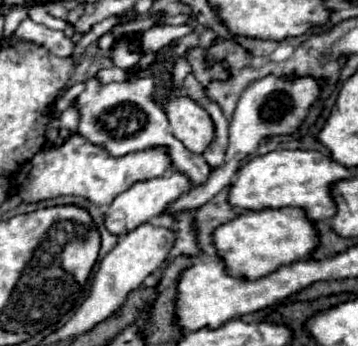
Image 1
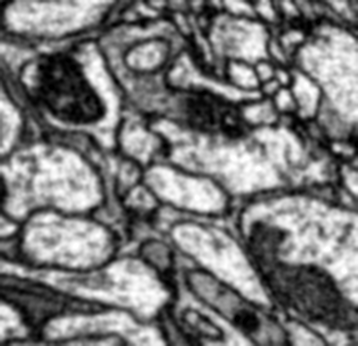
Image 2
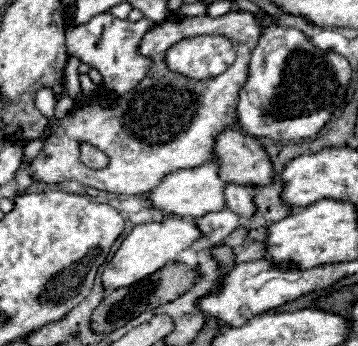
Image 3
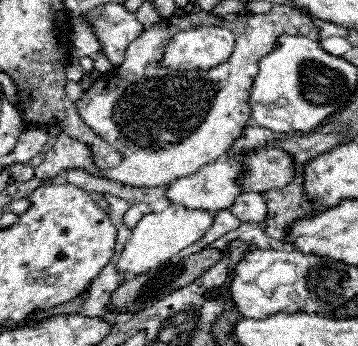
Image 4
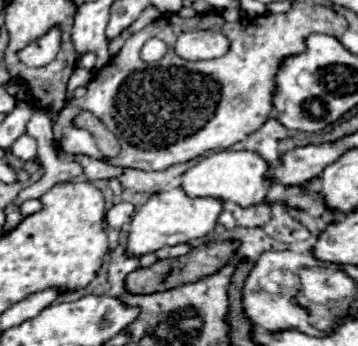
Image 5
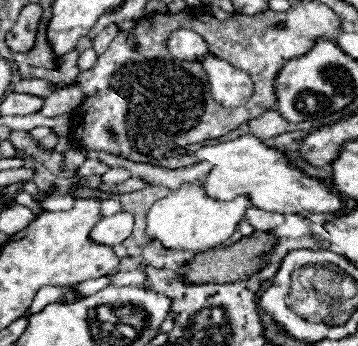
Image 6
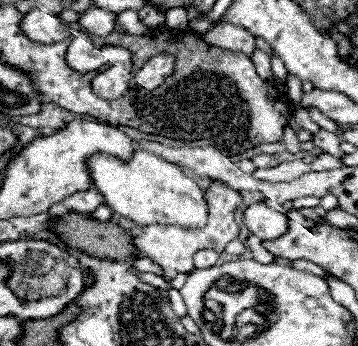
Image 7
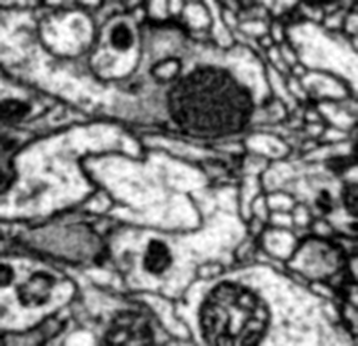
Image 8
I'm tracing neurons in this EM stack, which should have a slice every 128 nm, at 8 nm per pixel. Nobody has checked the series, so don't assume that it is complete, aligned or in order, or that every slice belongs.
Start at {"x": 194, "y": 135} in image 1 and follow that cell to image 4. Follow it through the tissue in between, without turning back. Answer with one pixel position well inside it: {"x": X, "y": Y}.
{"x": 276, "y": 169}

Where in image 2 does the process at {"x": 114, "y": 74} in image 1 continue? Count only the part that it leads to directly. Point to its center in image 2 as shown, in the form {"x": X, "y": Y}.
{"x": 264, "y": 71}

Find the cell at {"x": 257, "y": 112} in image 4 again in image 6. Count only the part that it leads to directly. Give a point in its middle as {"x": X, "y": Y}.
{"x": 326, "y": 81}

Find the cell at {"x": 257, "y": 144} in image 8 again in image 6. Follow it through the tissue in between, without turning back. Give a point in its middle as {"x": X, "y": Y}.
{"x": 93, "y": 168}

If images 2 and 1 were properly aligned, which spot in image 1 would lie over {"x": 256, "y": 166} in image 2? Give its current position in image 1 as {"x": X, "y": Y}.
{"x": 103, "y": 168}

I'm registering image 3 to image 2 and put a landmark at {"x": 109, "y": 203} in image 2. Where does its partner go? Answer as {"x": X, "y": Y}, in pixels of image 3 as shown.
{"x": 249, "y": 208}

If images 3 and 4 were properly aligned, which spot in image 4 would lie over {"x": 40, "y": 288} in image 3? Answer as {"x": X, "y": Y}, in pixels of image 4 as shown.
{"x": 30, "y": 291}

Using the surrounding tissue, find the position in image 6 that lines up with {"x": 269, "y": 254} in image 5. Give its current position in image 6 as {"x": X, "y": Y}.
{"x": 281, "y": 256}

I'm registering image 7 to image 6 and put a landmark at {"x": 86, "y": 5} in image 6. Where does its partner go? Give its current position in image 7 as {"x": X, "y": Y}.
{"x": 270, "y": 19}

